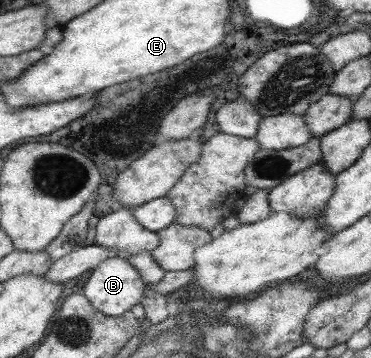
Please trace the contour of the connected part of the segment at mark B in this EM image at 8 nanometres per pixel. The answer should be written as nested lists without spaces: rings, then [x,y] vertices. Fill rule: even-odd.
[[[112,256],[93,269],[92,275],[86,281],[84,295],[98,311],[116,317],[125,314],[136,303],[141,303],[145,297],[145,287],[140,272],[133,264],[120,256]]]

